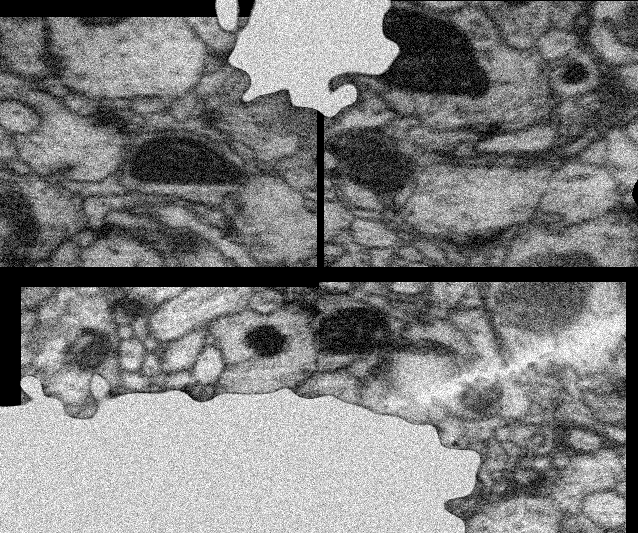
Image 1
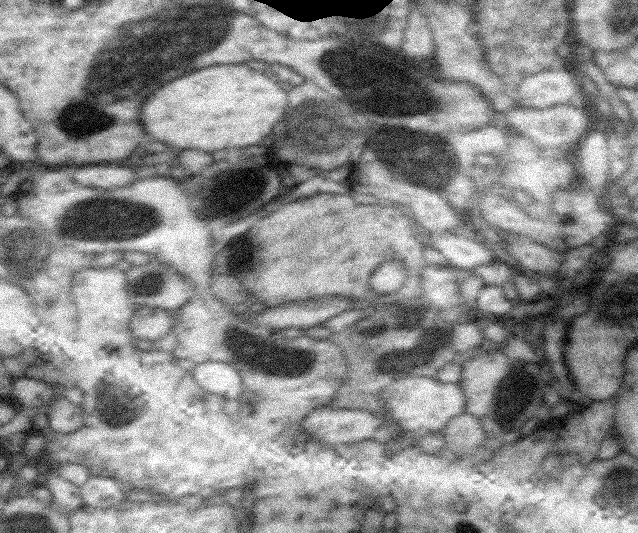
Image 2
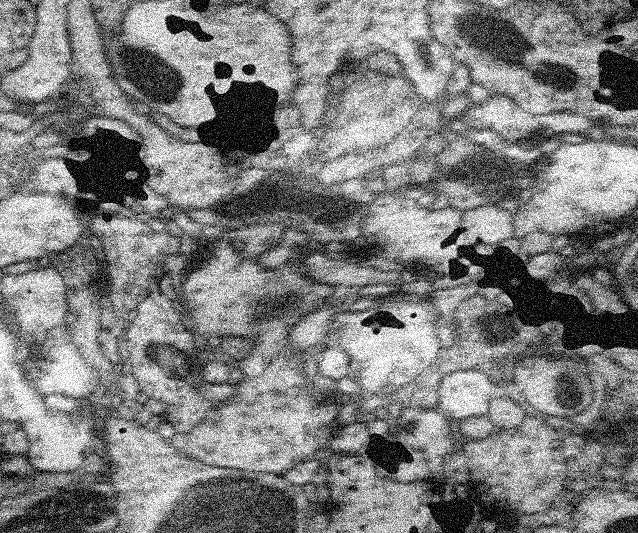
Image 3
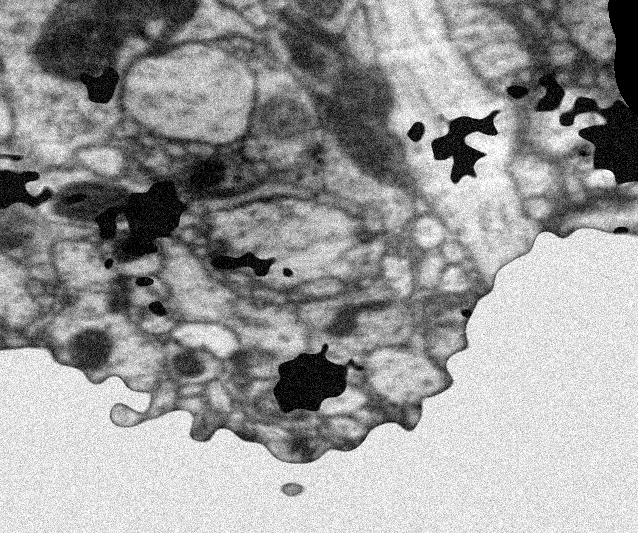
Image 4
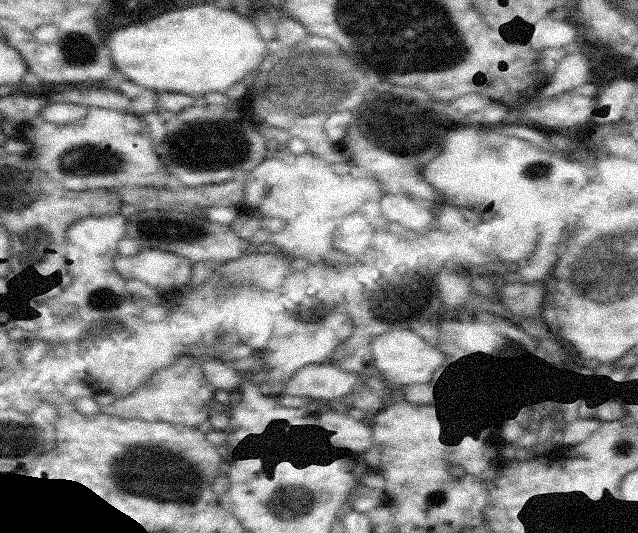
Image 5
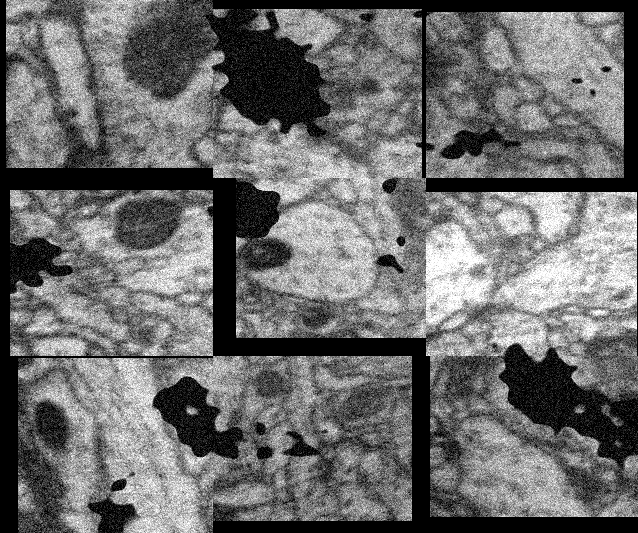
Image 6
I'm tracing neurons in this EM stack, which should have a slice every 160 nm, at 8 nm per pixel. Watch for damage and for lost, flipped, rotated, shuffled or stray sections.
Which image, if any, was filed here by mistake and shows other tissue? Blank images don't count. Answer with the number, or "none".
none

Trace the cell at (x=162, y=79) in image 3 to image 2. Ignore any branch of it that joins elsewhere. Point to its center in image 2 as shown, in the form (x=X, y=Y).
(x=223, y=108)

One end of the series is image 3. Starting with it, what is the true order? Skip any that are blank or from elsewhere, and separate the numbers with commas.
3, 1, 5, 2, 4, 6

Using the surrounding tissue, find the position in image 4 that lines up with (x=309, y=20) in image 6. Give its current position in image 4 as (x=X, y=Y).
(x=432, y=373)

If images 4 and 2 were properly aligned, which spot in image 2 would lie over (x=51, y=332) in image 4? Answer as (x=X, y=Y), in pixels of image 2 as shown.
(x=86, y=376)

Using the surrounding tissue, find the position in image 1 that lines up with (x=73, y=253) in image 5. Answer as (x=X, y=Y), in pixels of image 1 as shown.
(x=50, y=259)

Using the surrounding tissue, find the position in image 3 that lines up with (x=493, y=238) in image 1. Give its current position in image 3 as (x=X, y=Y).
(x=628, y=220)

